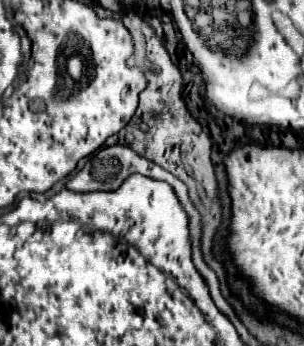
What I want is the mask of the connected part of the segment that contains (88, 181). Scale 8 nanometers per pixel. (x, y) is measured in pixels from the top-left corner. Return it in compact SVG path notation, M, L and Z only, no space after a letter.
M115 144L115 146L103 146L103 148L99 148L93 156L91 156L91 160L87 160L87 164L67 182L67 188L69 190L75 190L75 192L93 192L93 190L117 190L121 184L123 184L123 180L125 178L129 178L131 174L145 174L145 176L151 176L151 178L155 178L155 180L167 180L173 188L175 188L175 192L177 192L177 196L179 196L179 200L181 200L181 204L185 206L185 210L187 210L187 214L189 214L189 220L191 220L191 226L193 226L193 220L197 220L197 216L199 216L199 212L197 212L197 208L193 206L193 202L191 202L191 198L189 198L189 190L187 190L187 186L177 178L177 176L173 176L171 172L167 172L165 168L161 168L159 164L155 164L155 162L151 162L151 160L147 160L147 158L143 158L143 156L139 156L135 150L131 150L129 146L123 146L123 144Z

